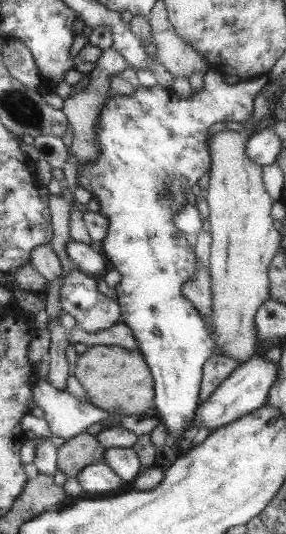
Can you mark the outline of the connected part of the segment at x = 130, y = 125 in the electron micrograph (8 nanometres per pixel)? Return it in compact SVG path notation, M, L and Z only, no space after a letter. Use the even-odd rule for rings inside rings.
M213 69L205 71L203 87L191 97L183 99L173 91L160 85L134 88L132 96L114 95L105 99L99 113L95 132L99 155L93 164L86 164L77 170L77 187L91 194L99 201L99 214L105 215L109 225L105 237L100 241L100 253L105 256L108 269L116 269L121 279L115 285L116 303L120 308L120 319L129 327L137 347L150 369L154 380L154 409L157 410L167 434L181 439L191 425L198 409L199 385L202 367L209 354L220 354L219 347L208 329L206 319L182 295L183 282L195 272L195 255L185 234L173 226L173 214L185 203L184 192L190 191L197 179L209 170L209 155L205 151L205 133L217 121L245 122L253 111L253 99L269 82L265 75L251 80L238 81L228 85L223 76Z

